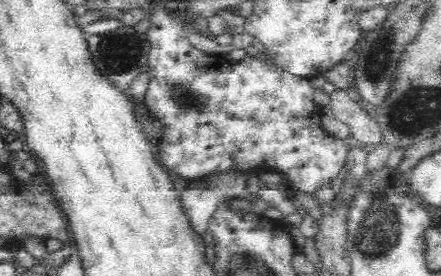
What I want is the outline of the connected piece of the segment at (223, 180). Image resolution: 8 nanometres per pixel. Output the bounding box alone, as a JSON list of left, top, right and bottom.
[179,169,257,235]

